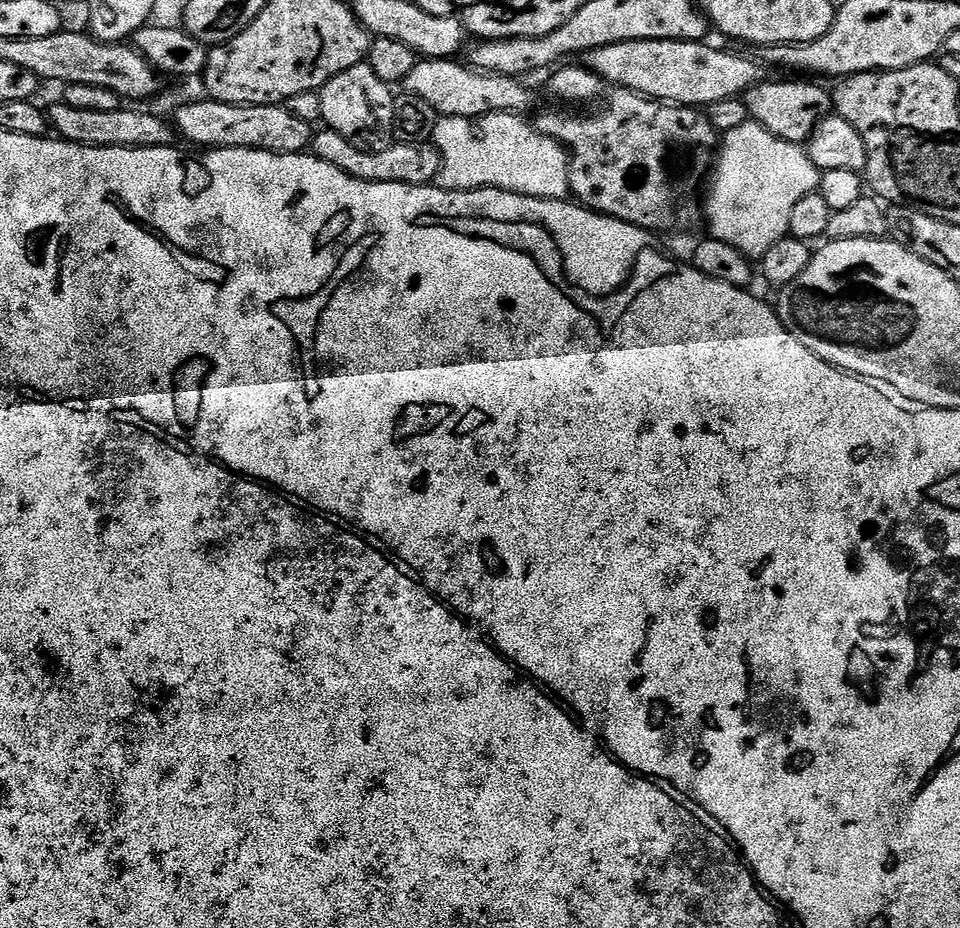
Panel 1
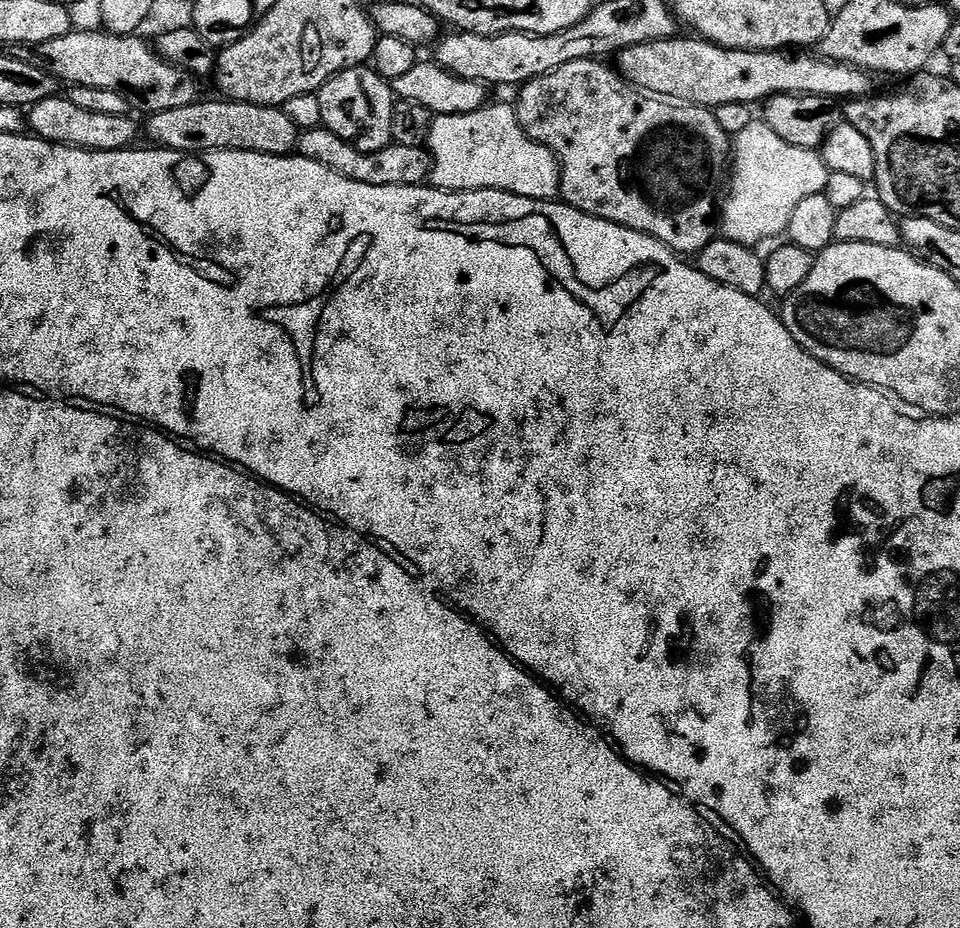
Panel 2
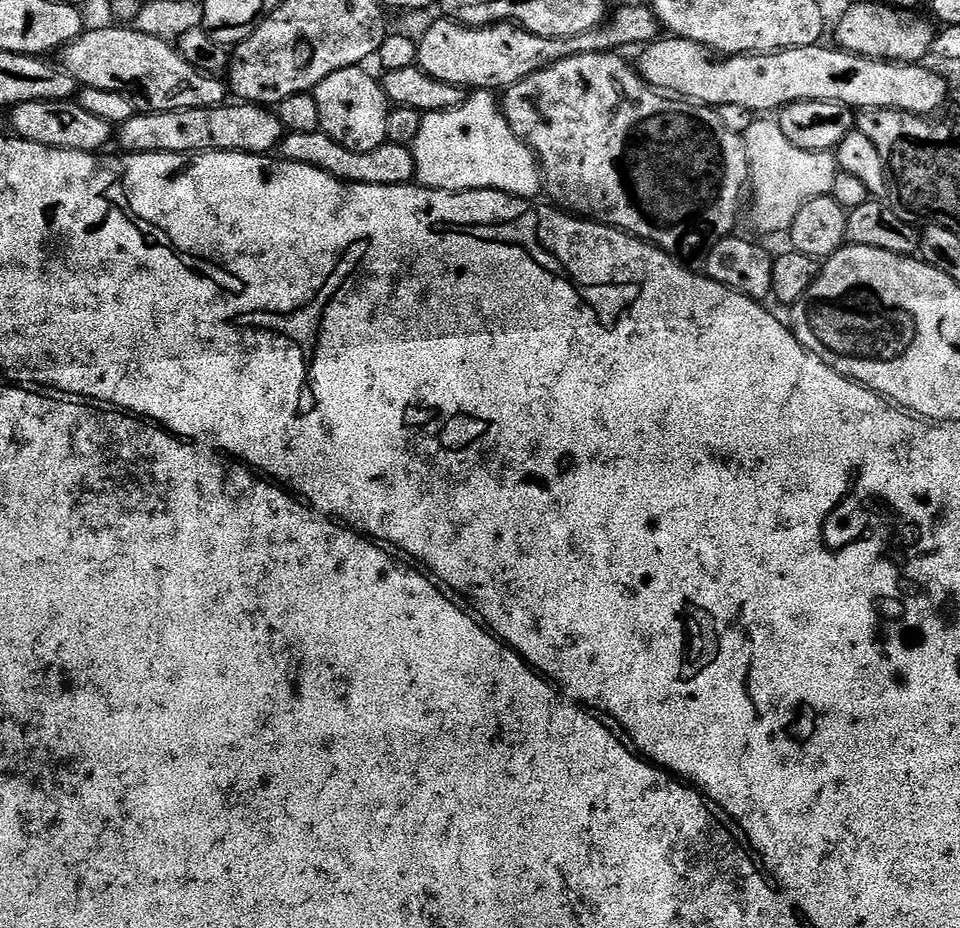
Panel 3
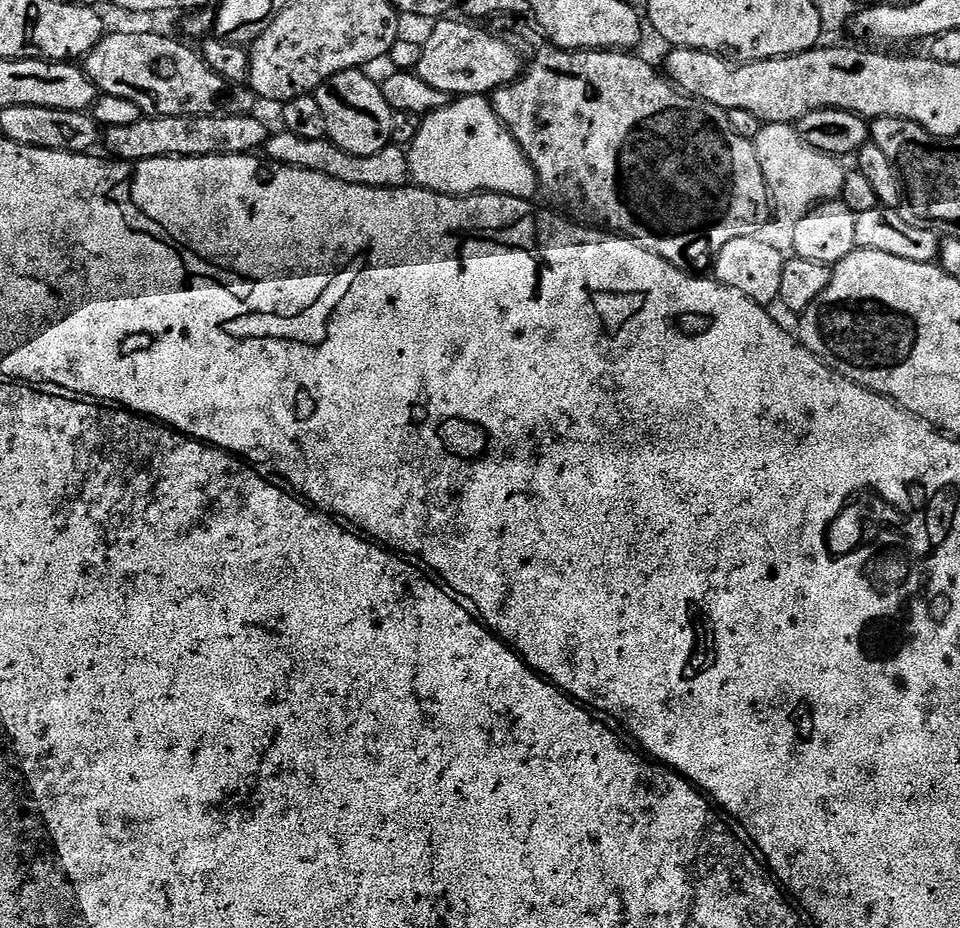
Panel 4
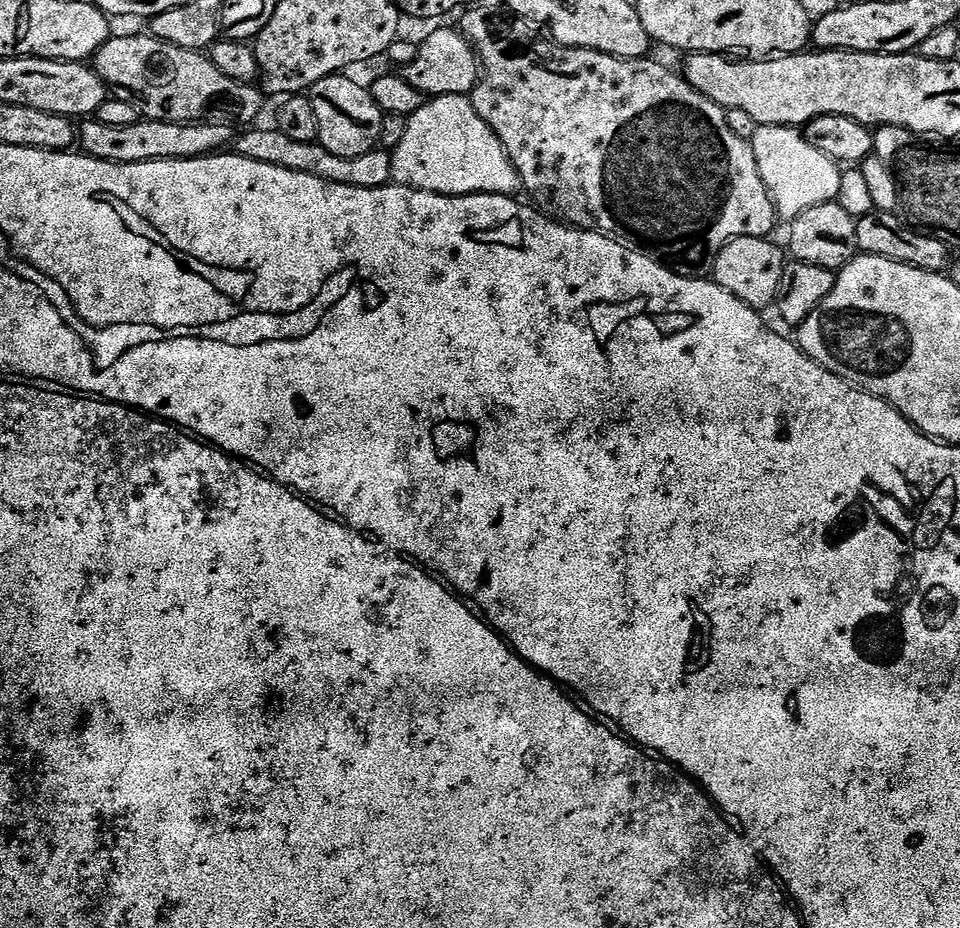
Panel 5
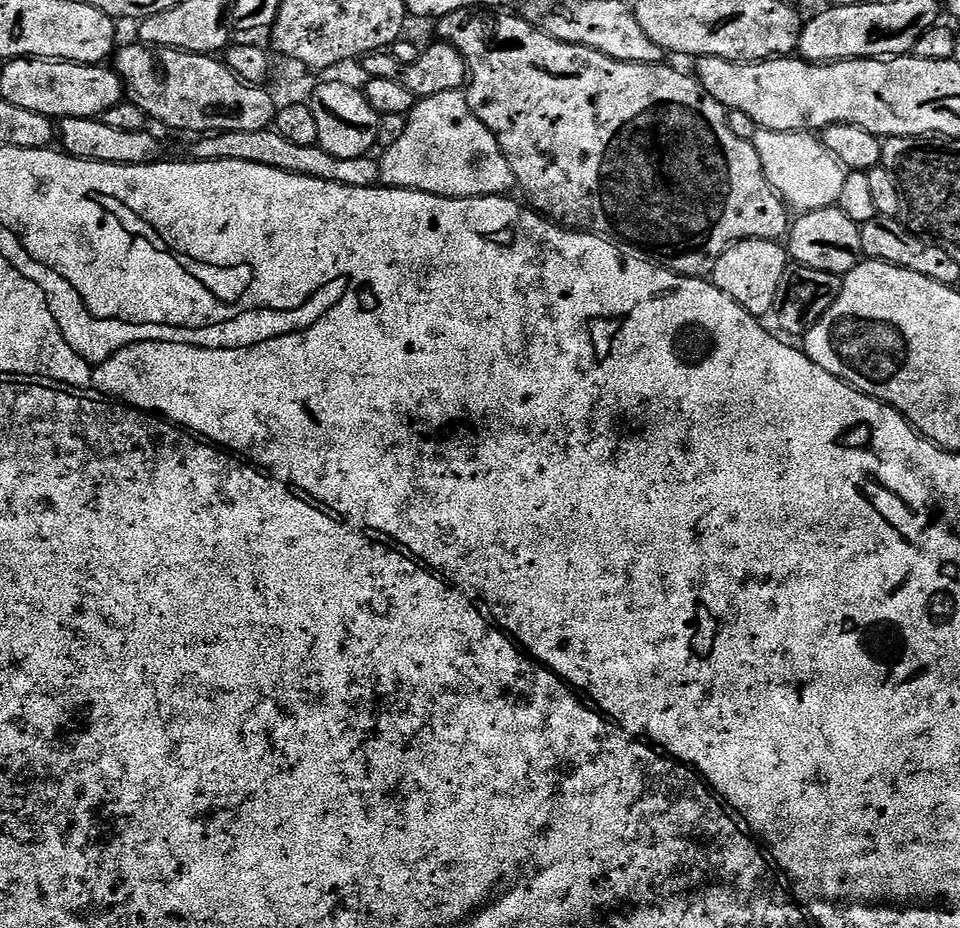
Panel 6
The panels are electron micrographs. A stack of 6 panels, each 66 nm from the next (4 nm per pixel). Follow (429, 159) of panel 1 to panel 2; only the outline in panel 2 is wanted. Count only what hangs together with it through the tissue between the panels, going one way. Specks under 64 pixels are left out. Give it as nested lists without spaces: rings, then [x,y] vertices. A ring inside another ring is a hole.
[[[323,126],[301,131],[298,152],[314,162],[322,162],[322,166],[354,182],[366,182],[370,186],[420,186],[432,175],[432,159],[427,147],[391,143],[377,152],[360,152],[353,144],[338,138],[338,134]]]

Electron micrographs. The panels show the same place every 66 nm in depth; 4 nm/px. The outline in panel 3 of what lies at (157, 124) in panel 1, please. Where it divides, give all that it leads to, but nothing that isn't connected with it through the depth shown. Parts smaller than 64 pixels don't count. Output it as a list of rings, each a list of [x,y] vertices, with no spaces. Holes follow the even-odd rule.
[[[35,100],[17,104],[10,112],[10,128],[26,142],[38,142],[38,146],[50,146],[75,152],[99,153],[114,140],[114,125],[102,122],[94,114],[82,110],[79,102],[72,100]]]

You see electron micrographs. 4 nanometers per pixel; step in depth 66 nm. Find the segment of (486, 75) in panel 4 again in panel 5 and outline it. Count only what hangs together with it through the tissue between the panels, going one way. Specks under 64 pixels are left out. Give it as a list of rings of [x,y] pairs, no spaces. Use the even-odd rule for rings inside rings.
[[[440,28],[424,41],[421,39],[416,49],[416,61],[403,69],[404,79],[425,97],[468,96],[480,81],[482,69],[474,45],[463,32],[452,28]]]

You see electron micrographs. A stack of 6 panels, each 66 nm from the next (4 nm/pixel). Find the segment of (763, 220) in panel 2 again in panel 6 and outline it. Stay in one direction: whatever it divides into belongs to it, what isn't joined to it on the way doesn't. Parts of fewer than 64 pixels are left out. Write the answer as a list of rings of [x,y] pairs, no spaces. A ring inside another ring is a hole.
[[[760,128],[751,141],[758,150],[770,186],[789,209],[801,213],[839,205],[846,169],[812,132],[775,132]]]

